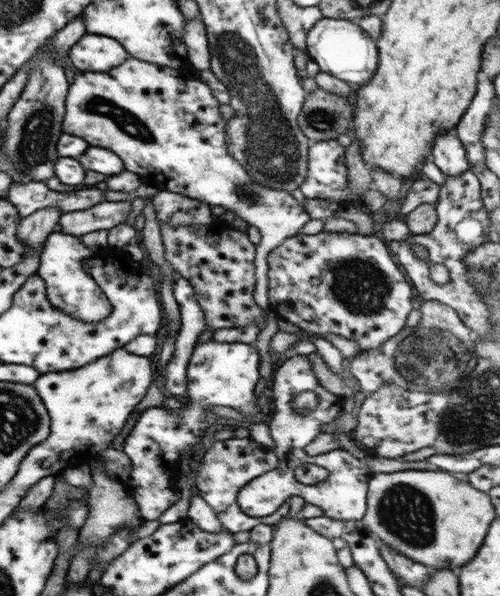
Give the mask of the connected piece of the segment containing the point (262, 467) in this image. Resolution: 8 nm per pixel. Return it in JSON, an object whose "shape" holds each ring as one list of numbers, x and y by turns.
{"shape":[[249,436,240,439,232,437,222,441,213,441,211,445,197,466,195,486,202,500,214,511,223,530,227,530,230,533,250,530,259,523,271,525,287,516,289,510,288,501,280,504,272,514,260,516,260,518,246,516,239,509,237,503,238,491,247,482,256,479,261,474,275,470,277,459,272,449,256,443]]}

